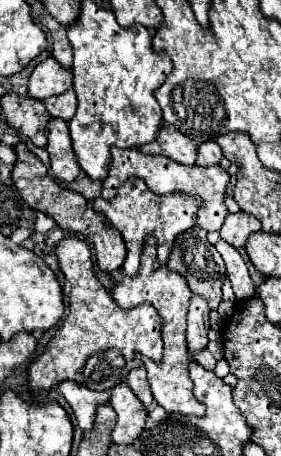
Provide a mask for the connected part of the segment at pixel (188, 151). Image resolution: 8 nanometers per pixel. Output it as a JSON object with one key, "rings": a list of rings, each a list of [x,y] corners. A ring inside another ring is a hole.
{"rings":[[[163,123],[159,137],[139,147],[139,151],[147,155],[165,155],[183,165],[195,165],[195,159],[197,159],[197,145],[191,139],[187,139],[187,135],[183,135],[179,129],[167,123]]]}

